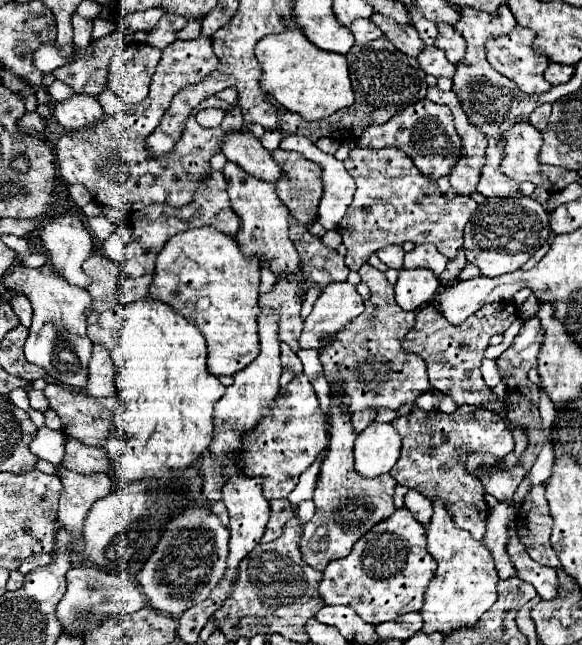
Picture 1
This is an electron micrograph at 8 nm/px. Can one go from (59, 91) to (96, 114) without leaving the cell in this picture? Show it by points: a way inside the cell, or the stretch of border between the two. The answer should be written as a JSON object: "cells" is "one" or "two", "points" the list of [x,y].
{"cells":"two","points":[[55,102],[66,101],[68,100],[68,98],[75,96],[77,93]]}

